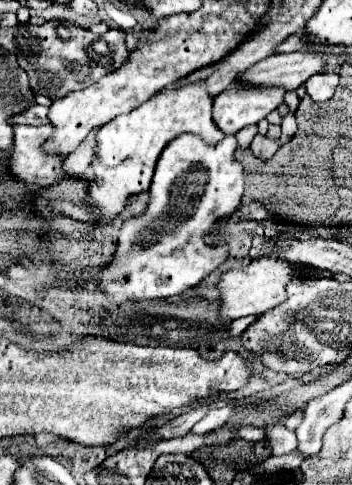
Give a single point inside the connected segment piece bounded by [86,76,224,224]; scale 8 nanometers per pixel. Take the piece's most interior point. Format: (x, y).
(127, 148)

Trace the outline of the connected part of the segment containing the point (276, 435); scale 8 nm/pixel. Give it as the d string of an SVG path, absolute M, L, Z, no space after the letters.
M274 424L274 426L270 426L268 430L266 430L266 440L270 442L270 446L272 446L272 454L274 456L282 456L282 454L288 454L288 452L292 452L298 444L298 440L296 440L296 434L294 432L290 432L286 426L282 426L282 424Z

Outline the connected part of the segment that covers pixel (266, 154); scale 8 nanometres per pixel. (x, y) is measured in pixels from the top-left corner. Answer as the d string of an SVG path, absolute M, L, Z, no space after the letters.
M256 134L254 136L254 140L252 140L252 144L250 144L250 148L252 148L252 152L258 156L258 158L270 158L270 156L274 156L276 152L278 152L278 148L280 148L280 140L272 140L272 138L268 138L268 136L262 136L262 134Z

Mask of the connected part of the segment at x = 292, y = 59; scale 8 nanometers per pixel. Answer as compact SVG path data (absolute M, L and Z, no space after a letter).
M290 52L268 56L266 60L254 64L254 68L248 68L240 80L252 86L282 86L286 90L296 90L318 72L324 72L324 56Z

